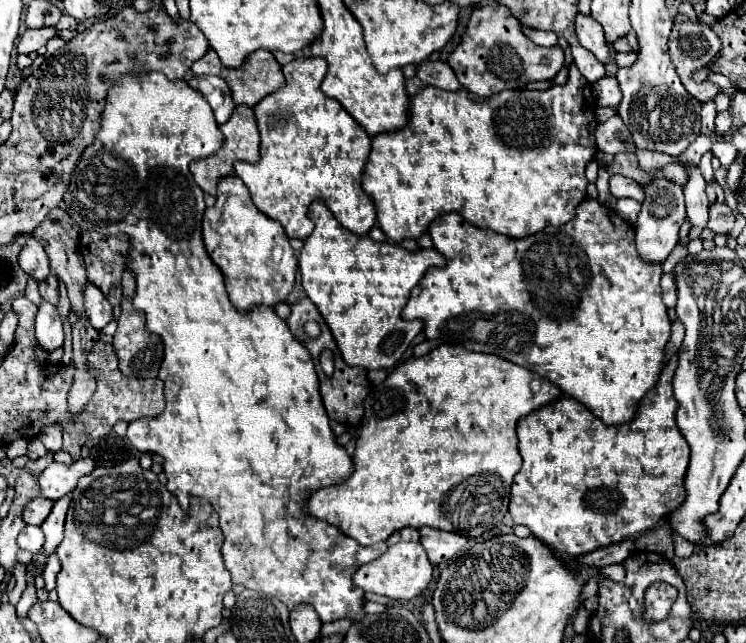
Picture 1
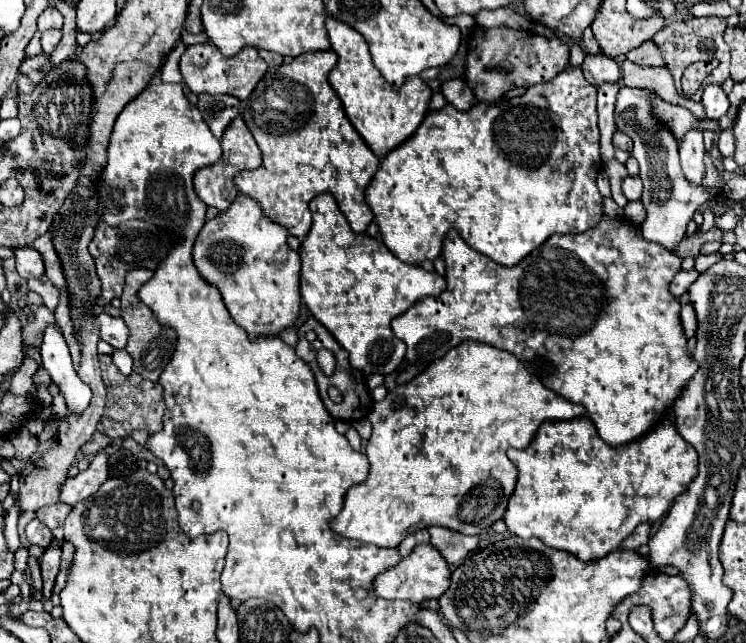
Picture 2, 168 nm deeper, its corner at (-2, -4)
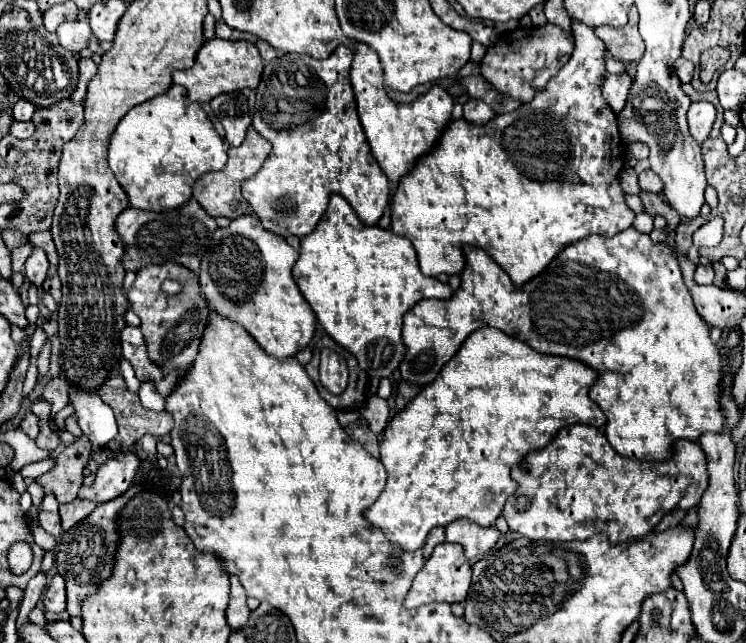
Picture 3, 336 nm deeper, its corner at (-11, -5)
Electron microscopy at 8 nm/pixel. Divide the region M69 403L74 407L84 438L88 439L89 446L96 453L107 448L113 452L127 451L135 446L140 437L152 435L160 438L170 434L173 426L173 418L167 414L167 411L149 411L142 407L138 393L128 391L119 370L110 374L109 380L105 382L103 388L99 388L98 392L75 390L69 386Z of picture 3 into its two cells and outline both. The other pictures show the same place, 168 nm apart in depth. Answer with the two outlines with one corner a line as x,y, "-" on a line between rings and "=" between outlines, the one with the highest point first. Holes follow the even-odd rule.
115,370
114,373
110,374
110,378
105,382
103,388
99,388
98,396
100,396
100,399
102,399
106,405
112,408
112,412
114,412
117,421
118,433
116,437
109,442
107,446
108,450
113,452
127,451
134,447
136,441
138,441
140,437
144,437
144,435
152,435
160,438
170,434
173,426
172,416
167,414
165,410
162,412
149,411
149,409
142,407
138,393
128,391
128,387
119,370
=
69,386
69,403
74,407
78,417
78,425
88,439
92,451
100,453
107,449
118,433
117,421
110,408
98,392
75,390

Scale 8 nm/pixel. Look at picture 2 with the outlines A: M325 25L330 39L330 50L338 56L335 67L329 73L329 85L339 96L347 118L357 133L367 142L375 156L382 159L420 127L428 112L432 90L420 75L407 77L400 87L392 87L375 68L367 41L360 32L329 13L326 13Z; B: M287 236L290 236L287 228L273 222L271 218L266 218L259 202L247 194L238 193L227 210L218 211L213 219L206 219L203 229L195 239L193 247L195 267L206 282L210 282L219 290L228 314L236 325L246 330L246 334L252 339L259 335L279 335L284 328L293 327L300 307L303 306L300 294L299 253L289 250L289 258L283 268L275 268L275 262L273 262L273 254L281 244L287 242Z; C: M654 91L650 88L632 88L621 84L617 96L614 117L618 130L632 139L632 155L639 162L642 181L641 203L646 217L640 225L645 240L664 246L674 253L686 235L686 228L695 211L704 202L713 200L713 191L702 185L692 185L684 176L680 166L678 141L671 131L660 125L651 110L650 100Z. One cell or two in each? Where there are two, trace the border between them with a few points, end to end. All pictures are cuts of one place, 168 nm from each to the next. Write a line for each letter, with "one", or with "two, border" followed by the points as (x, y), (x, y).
A: one
B: one
C: one

